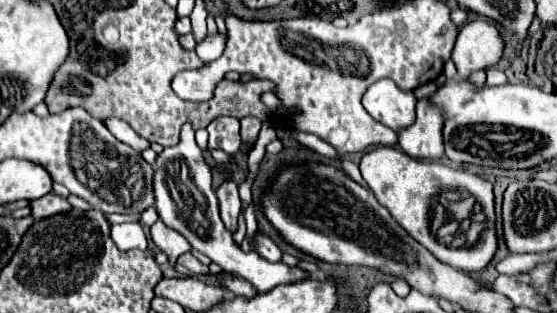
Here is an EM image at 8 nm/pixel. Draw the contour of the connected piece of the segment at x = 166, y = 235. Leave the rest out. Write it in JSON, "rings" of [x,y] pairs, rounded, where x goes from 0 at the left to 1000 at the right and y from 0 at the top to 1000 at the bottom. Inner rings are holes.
{"rings":[[[284,703],[284,709],[269,728],[269,741],[273,741],[276,780],[280,780],[291,805],[302,812],[302,843],[309,859],[312,859],[316,824],[320,824],[323,812],[334,812],[334,805],[345,799],[345,786],[341,786],[316,735],[294,722],[291,703]]]}

